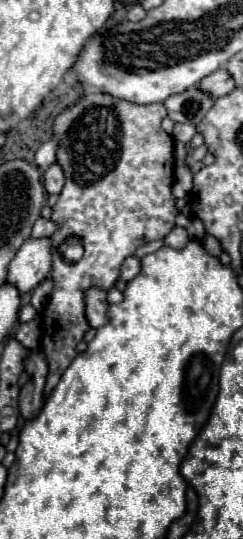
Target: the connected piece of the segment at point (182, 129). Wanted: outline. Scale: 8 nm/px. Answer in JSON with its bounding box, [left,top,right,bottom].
[172,124,196,144]

